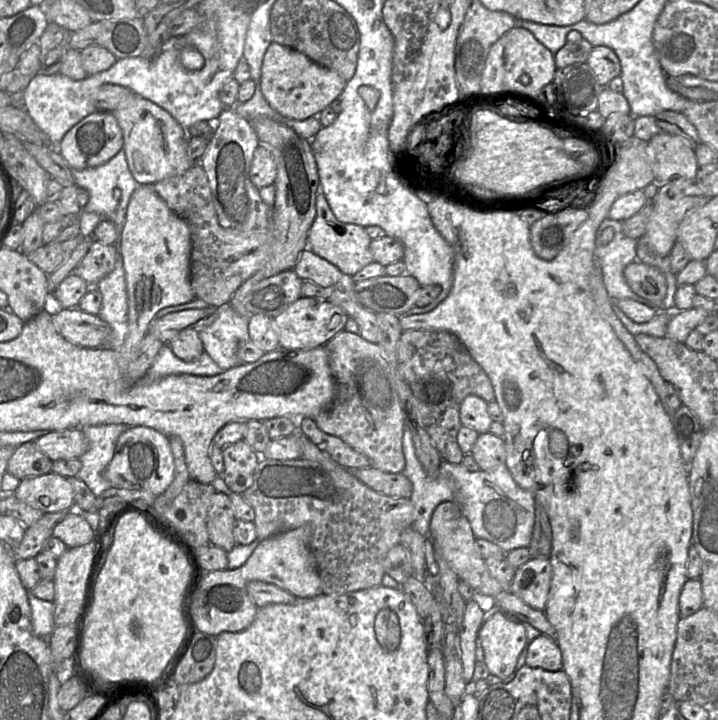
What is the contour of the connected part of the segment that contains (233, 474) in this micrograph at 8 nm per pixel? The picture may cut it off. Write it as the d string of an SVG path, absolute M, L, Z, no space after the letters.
M245 440L226 445L222 448L222 453L224 459L222 477L226 485L234 493L244 493L253 484L261 455Z

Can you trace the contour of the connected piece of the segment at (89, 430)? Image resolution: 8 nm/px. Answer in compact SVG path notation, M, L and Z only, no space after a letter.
M107 424L74 429L81 429L89 441L89 449L79 458L82 467L77 477L87 484L95 496L100 496L105 490L111 487L110 483L104 477L104 471L114 456L119 436L128 429L128 426L123 424Z

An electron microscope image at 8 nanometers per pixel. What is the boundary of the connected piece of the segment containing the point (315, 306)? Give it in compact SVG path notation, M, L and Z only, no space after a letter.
M301 296L273 318L279 348L297 350L324 346L325 343L344 330L348 318L349 316L342 308L326 299Z

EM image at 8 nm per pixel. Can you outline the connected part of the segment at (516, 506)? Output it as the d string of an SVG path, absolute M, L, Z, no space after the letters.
M408 427L403 433L402 446L405 456L402 473L413 486L409 499L415 509L415 519L411 525L415 531L427 538L434 510L439 504L450 501L457 504L468 519L475 538L490 541L505 553L529 547L535 522L535 500L531 492L522 489L514 481L505 464L492 471L470 472L462 463L451 464L442 460L439 475L432 478L427 475L416 456L412 433Z

